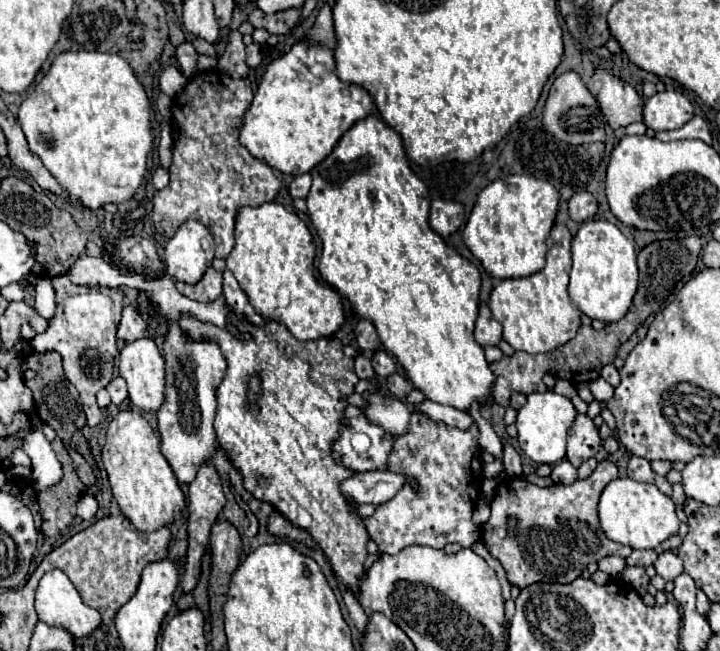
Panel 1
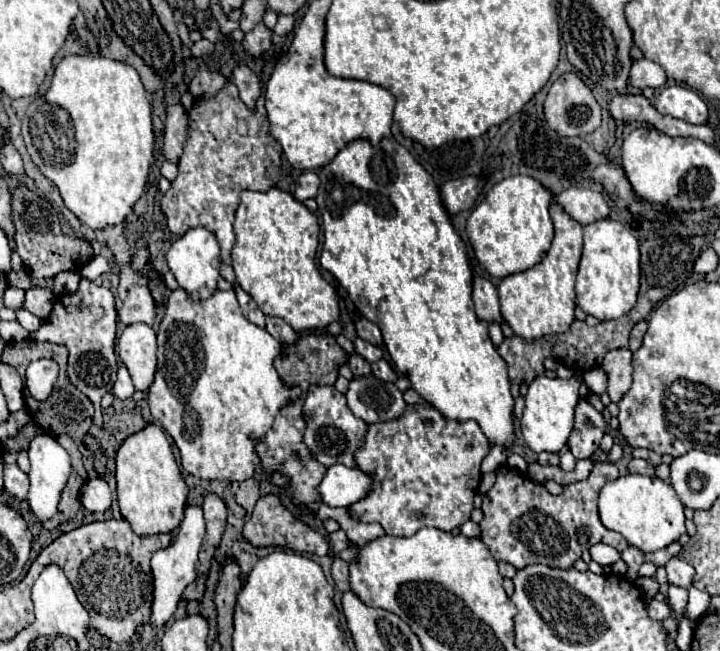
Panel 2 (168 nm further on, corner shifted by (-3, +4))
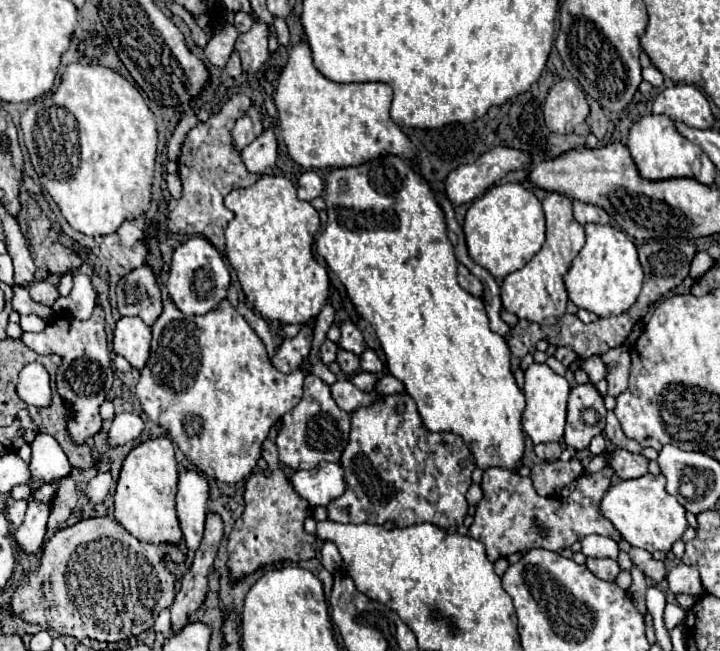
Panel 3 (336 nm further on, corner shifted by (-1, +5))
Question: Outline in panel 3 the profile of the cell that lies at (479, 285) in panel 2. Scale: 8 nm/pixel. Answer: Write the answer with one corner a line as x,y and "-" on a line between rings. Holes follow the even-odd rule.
458,265
458,283
462,289
466,289
468,293
472,293
476,297
482,297
482,293
484,293
484,285
480,283
480,279
476,279
464,265

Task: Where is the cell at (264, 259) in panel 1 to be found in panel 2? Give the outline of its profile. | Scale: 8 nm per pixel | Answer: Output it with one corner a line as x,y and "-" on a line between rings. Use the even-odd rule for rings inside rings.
272,186
266,192
244,190
242,204
236,210
236,244
232,250
232,268
244,292
248,292
258,308
266,316
278,316
288,322
298,332
308,332
314,328
326,328
330,322
339,319
339,297
316,268
316,250
318,250
318,218
292,194

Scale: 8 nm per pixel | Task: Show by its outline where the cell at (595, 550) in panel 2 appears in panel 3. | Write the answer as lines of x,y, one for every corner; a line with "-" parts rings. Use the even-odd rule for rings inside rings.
588,535
582,541
582,553
586,557
608,557
608,559
616,559
618,557
618,543
614,543
610,537
602,537
602,535

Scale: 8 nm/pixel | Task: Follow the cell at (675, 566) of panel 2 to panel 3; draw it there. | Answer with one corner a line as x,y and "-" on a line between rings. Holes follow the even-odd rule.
684,563
676,565
668,577
668,587
672,593
686,593
686,595
696,595
702,591
702,583
700,583
700,575
696,567
688,567

